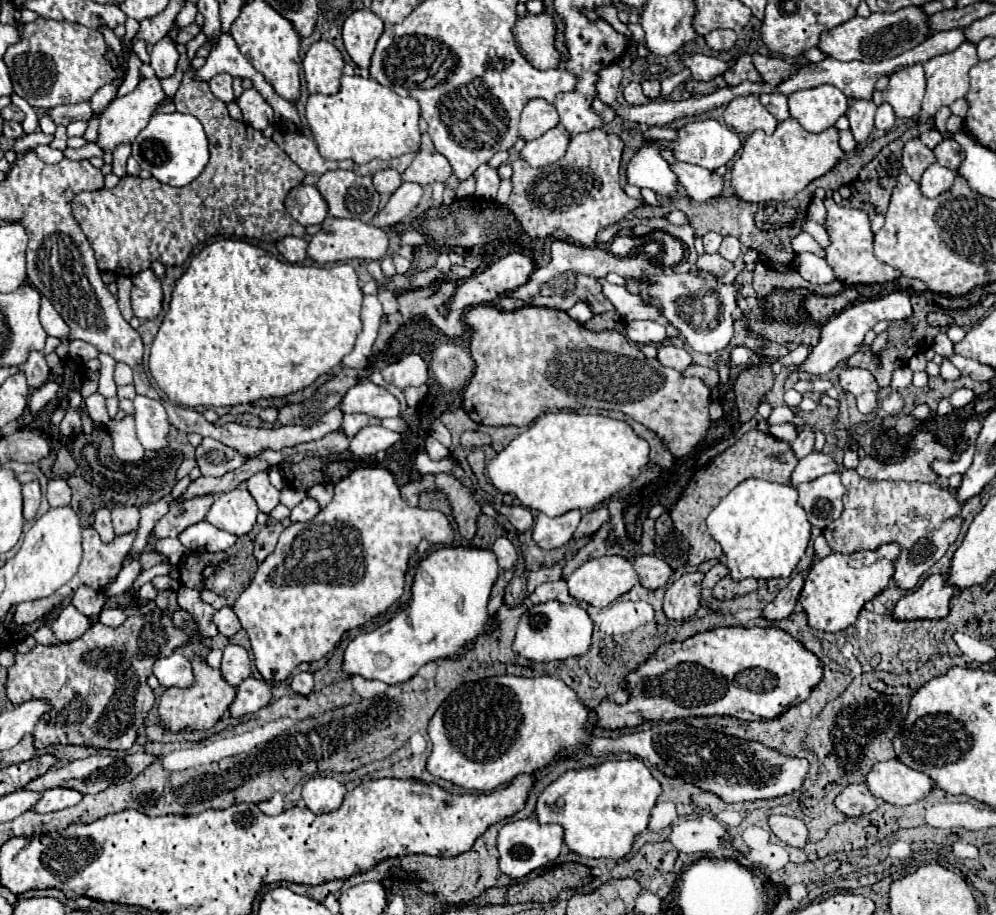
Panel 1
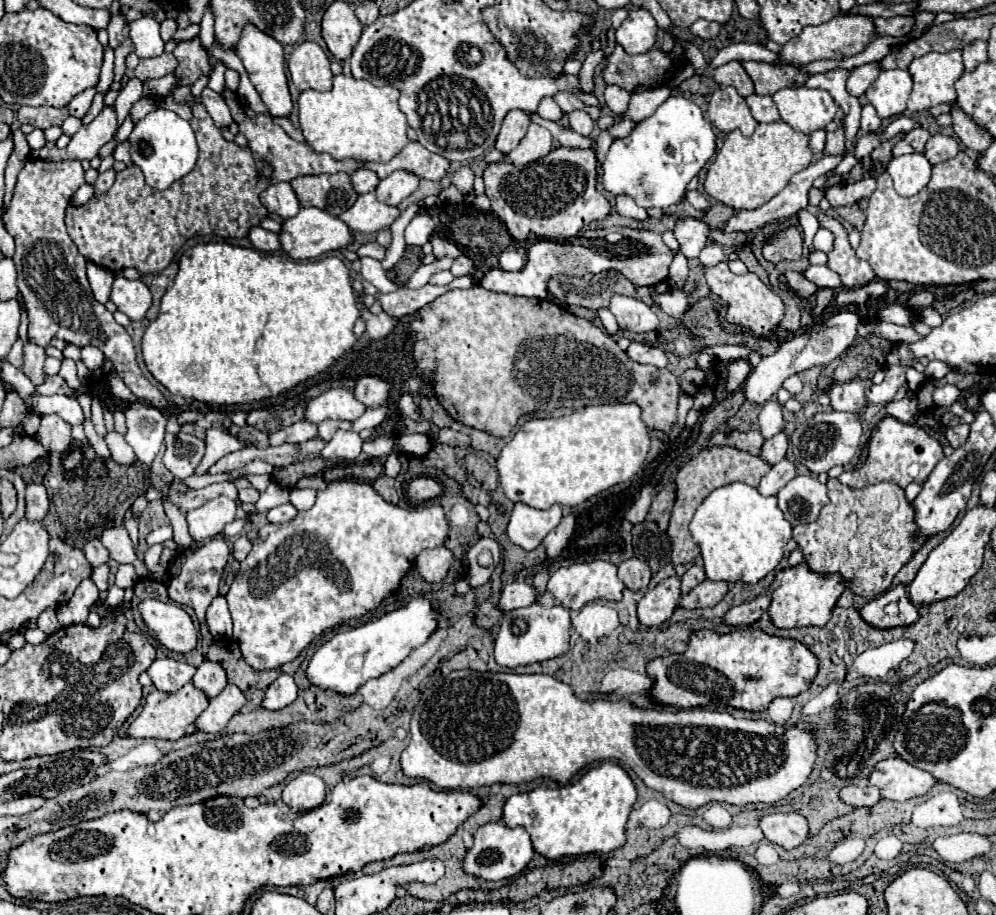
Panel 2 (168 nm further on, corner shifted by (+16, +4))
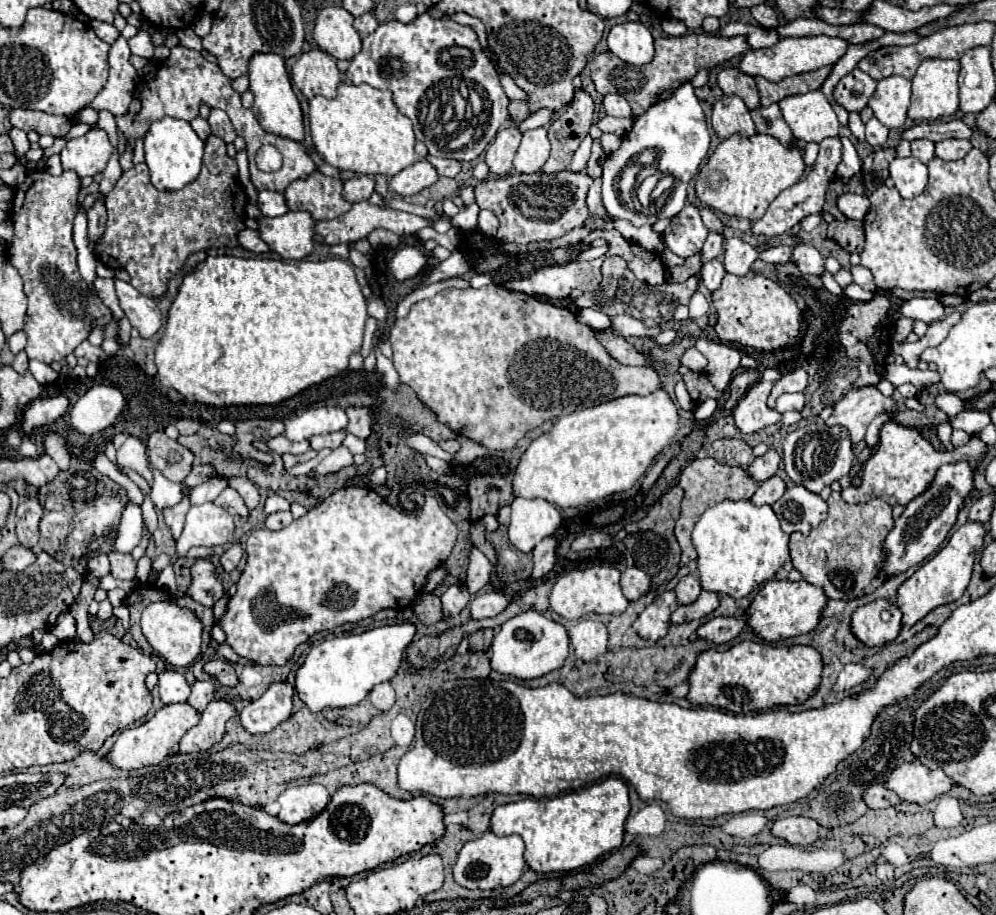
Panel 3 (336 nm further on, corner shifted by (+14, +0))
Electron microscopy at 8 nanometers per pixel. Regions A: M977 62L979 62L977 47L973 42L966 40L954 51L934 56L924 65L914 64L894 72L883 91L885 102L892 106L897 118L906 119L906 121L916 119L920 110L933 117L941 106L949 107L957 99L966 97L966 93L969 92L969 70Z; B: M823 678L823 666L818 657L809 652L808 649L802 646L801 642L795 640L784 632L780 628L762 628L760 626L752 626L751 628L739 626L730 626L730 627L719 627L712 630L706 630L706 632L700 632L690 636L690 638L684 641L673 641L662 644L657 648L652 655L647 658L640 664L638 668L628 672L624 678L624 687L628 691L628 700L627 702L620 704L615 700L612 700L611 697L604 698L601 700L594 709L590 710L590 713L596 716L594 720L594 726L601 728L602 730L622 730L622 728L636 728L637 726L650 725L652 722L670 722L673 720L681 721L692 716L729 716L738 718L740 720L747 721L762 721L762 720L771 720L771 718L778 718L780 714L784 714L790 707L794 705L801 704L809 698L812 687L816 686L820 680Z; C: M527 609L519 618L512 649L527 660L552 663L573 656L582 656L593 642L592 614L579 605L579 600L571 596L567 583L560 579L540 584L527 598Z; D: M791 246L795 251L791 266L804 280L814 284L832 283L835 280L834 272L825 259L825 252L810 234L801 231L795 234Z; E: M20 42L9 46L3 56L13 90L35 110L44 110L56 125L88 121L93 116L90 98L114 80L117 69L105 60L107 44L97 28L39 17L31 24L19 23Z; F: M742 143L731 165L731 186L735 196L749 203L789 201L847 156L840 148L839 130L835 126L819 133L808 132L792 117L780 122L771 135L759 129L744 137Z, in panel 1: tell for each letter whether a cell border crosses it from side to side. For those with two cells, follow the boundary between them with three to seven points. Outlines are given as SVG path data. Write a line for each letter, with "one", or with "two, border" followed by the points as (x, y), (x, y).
A: two, border (923, 65), (924, 94), (920, 103), (921, 109)
B: one
C: two, border (578, 603), (565, 603), (557, 599), (550, 599), (541, 603), (530, 604)
D: two, border (795, 253), (812, 251), (824, 257)
E: two, border (88, 101), (63, 103), (51, 107), (46, 112)
F: one

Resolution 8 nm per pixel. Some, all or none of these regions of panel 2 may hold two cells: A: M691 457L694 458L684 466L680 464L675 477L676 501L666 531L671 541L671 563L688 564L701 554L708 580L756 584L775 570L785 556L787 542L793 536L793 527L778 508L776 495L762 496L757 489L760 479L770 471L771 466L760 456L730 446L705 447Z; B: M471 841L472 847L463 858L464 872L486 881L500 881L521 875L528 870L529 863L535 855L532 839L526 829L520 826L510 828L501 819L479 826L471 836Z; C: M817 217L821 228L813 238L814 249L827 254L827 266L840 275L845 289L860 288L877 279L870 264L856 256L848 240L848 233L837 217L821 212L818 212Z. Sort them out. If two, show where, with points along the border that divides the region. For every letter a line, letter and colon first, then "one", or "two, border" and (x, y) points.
A: two, border (756, 487), (734, 481), (716, 487), (697, 506), (688, 531), (701, 553)
B: one
C: two, border (821, 227), (826, 228), (834, 237), (832, 248), (827, 254)

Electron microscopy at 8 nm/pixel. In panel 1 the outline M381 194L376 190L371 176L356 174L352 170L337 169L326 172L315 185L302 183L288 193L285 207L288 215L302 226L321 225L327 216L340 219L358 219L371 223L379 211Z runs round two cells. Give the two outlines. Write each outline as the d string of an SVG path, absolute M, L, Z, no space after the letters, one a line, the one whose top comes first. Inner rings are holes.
M337 169L326 172L315 186L328 203L329 215L334 218L371 223L379 211L381 194L376 190L371 176Z
M302 183L288 193L285 201L288 215L302 226L321 225L329 216L328 203L315 185Z

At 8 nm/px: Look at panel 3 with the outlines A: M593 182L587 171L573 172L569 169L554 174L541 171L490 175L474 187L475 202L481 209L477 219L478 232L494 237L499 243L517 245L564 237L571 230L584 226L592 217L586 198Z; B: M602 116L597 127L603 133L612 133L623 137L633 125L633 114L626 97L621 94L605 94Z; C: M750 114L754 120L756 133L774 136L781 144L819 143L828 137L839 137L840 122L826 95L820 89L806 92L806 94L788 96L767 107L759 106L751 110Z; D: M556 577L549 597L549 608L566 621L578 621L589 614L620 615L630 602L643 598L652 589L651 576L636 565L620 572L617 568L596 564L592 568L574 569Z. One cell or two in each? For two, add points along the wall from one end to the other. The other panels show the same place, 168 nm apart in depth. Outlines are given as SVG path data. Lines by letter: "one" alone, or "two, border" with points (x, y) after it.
A: two, border (481, 209), (489, 209), (497, 218), (498, 227), (494, 237)
B: two, border (603, 114), (617, 117), (632, 117)
C: two, border (777, 103), (785, 123), (798, 143)
D: two, border (621, 572), (619, 586), (623, 595), (630, 601)

